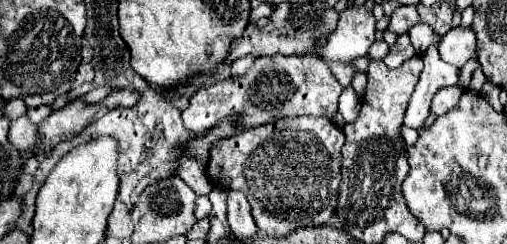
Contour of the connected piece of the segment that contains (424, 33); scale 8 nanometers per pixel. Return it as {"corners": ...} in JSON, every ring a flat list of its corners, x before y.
{"corners":[[415,23,407,35,417,53,423,53,427,49,427,45,431,45,431,41,435,41,435,31,425,23]]}

